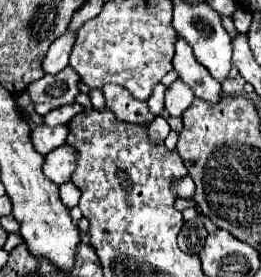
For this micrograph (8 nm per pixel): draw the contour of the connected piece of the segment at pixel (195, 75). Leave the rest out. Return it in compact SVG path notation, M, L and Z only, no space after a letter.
M176 39L176 55L174 55L174 69L178 71L178 77L188 83L198 99L204 99L208 103L218 103L220 99L220 83L208 73L206 67L202 67L192 53L192 47L184 39Z

